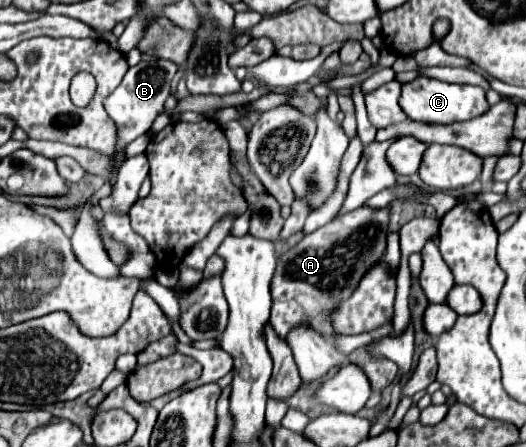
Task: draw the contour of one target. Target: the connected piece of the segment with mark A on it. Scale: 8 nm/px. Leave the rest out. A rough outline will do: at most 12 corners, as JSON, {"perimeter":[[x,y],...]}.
{"perimeter":[[358,208],[278,258],[270,324],[286,336],[350,296],[386,250],[388,210]]}

